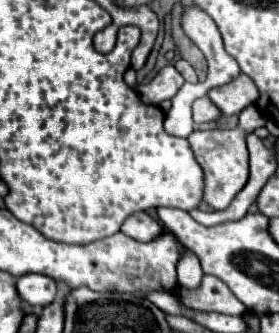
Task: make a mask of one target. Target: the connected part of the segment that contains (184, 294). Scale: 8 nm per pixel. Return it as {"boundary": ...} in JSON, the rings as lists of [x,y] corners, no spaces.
{"boundary":[[[203,276],[203,282],[197,290],[189,292],[185,288],[177,290],[177,298],[195,310],[205,310],[205,312],[221,312],[221,314],[245,314],[243,302],[231,294],[231,290],[225,286],[223,280],[215,276]]]}

